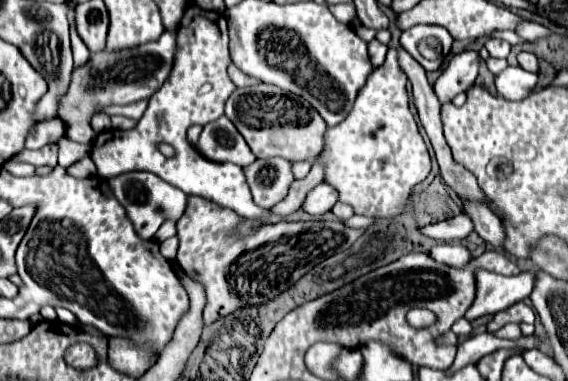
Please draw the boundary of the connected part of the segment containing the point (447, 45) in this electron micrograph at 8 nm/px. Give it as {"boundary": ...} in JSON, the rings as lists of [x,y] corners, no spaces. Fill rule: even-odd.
{"boundary":[[[413,26],[411,30],[403,30],[399,42],[425,70],[431,72],[437,70],[449,54],[453,38],[441,26]]]}

